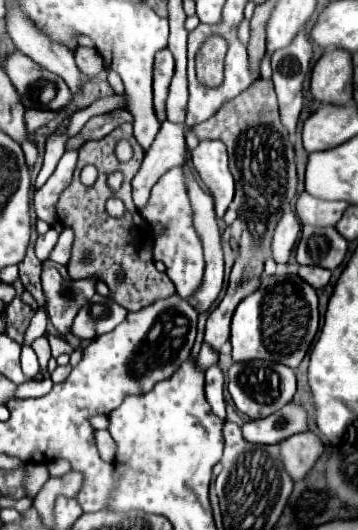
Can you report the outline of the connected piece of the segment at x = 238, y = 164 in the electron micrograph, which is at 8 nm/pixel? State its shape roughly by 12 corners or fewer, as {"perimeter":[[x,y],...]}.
{"perimeter":[[258,78],[208,120],[236,180],[240,256],[204,342],[230,338],[236,306],[258,288],[296,156],[272,80]]}

